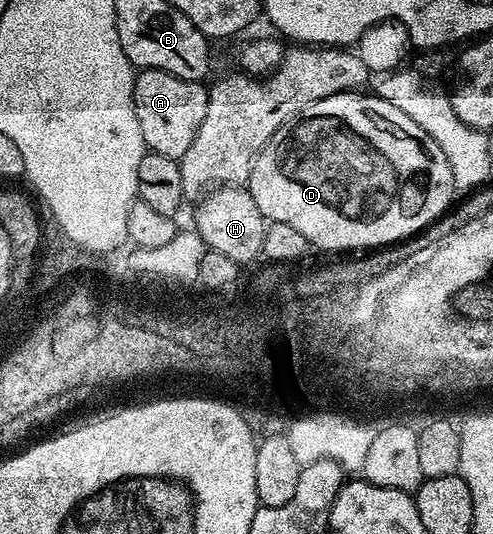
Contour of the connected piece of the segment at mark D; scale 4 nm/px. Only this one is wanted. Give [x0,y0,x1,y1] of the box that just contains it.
[248,92,456,252]

